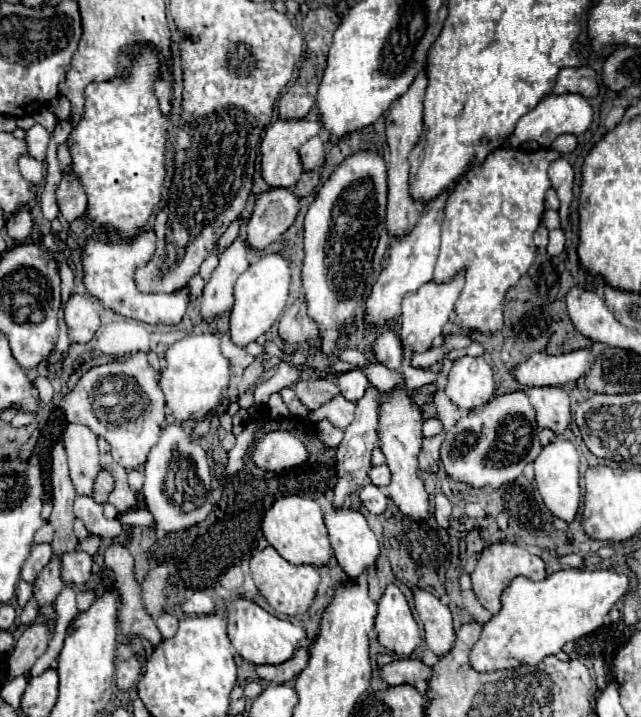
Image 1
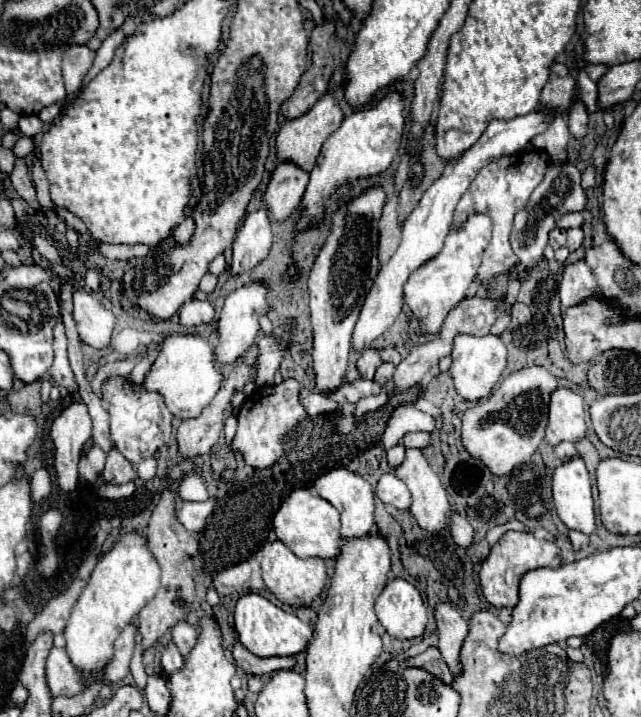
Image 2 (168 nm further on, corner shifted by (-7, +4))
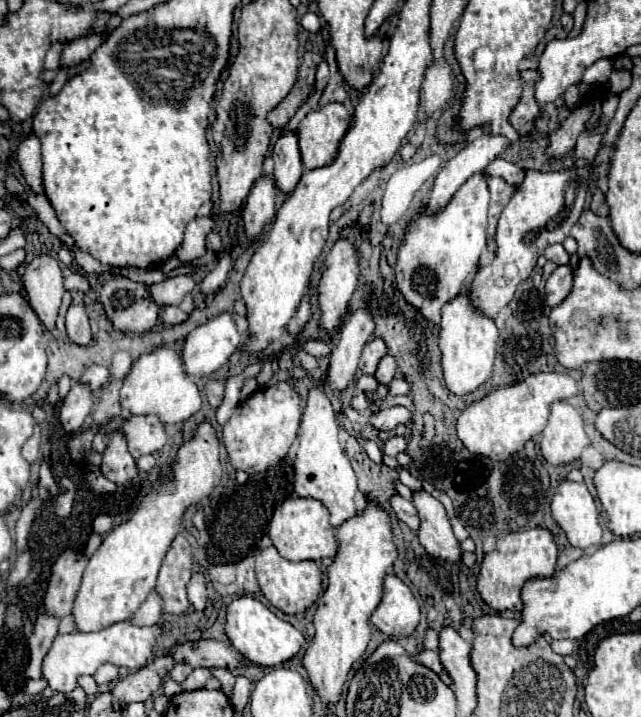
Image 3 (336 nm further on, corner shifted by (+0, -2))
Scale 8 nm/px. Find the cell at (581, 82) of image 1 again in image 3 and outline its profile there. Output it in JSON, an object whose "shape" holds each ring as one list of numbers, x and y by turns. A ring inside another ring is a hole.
{"shape":[[523,70,523,96,519,100,519,104,515,106,515,112,511,114,511,124,517,132,521,132,523,136,529,136,535,128,537,118,543,114,541,104,535,100,535,82,541,80,539,70]]}

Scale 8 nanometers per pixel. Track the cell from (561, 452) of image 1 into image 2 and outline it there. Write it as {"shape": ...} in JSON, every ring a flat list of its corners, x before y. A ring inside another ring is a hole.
{"shape":[[580,456,566,460,554,470,552,492,556,514,570,530,584,534,592,534,596,530,592,484]]}

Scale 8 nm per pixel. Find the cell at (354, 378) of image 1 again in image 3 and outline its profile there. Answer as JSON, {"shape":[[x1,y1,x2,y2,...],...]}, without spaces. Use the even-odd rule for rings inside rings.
{"shape":[[381,338,371,340,371,342,365,344,365,348,363,348,363,354,361,354,361,360,359,360,359,370,361,370,363,374,373,374,375,368,377,368,377,364,379,364,379,360,381,360,385,354,387,354,385,342,383,342]]}

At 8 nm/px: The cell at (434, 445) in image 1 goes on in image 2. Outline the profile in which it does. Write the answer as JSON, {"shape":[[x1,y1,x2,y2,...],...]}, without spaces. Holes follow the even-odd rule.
{"shape":[[412,432,402,438,402,444,406,448,424,448,424,446,428,446,428,442,430,442,430,434,426,434,426,432]]}

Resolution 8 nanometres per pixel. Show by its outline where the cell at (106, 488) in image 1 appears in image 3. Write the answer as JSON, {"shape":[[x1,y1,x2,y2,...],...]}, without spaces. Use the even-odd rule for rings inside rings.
{"shape":[[115,432,103,452,103,462,101,462,101,474,115,482,115,484,127,484,137,476,135,460,127,452,125,436]]}

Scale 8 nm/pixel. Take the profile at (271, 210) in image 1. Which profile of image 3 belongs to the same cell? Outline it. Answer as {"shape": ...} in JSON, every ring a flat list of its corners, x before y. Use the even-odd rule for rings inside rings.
{"shape":[[293,132,281,136,273,146,273,160,275,160,275,172,273,180,279,192,291,194,303,174,297,136]]}

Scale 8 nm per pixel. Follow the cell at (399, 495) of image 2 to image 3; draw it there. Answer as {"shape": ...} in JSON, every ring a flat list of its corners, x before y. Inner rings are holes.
{"shape":[[393,494,393,496,389,498,389,504,391,504,395,516,397,516,401,522,405,522,411,530,417,530,417,528,419,528,419,516,417,516,417,512,415,512,415,506,413,506,409,500,405,500,405,498,399,496,399,494]]}

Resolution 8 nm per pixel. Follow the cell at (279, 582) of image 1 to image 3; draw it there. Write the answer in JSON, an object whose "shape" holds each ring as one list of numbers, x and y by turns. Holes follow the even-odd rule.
{"shape":[[275,546,261,550,261,554,257,556,257,562,255,562,255,574,257,574,257,582,259,582,263,596,283,614,305,612,319,598,319,592,321,592,321,570,319,570,319,566,311,560,293,564,293,562,281,558]]}

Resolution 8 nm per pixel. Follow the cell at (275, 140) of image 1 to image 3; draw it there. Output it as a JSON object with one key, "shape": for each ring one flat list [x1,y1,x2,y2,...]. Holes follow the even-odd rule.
{"shape":[[325,104,309,112,297,126,303,168,319,168,335,158,341,138,351,124,351,114,343,104]]}

